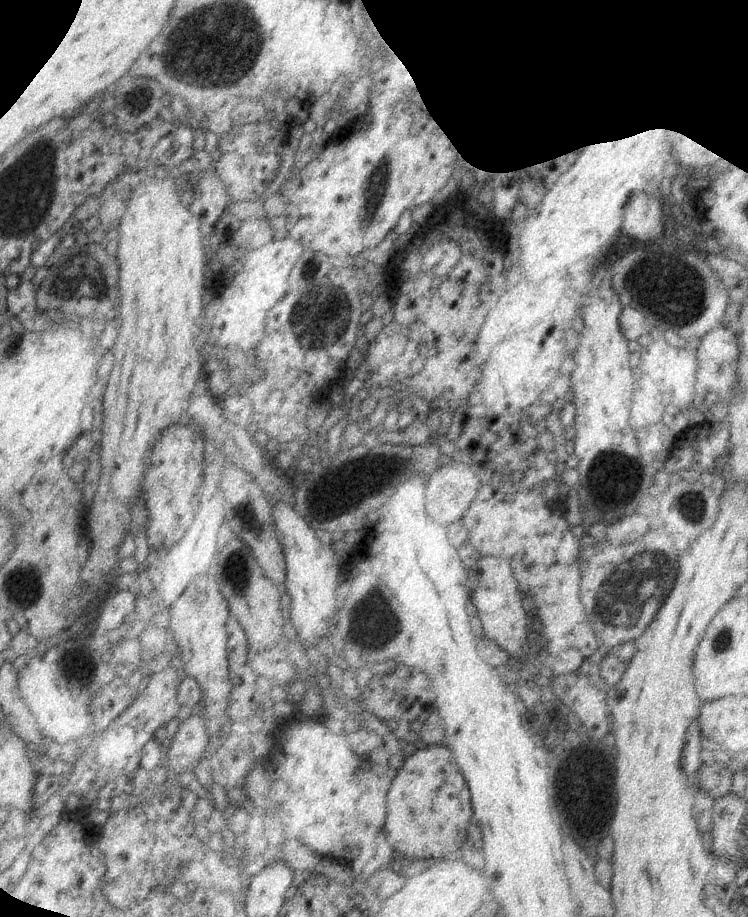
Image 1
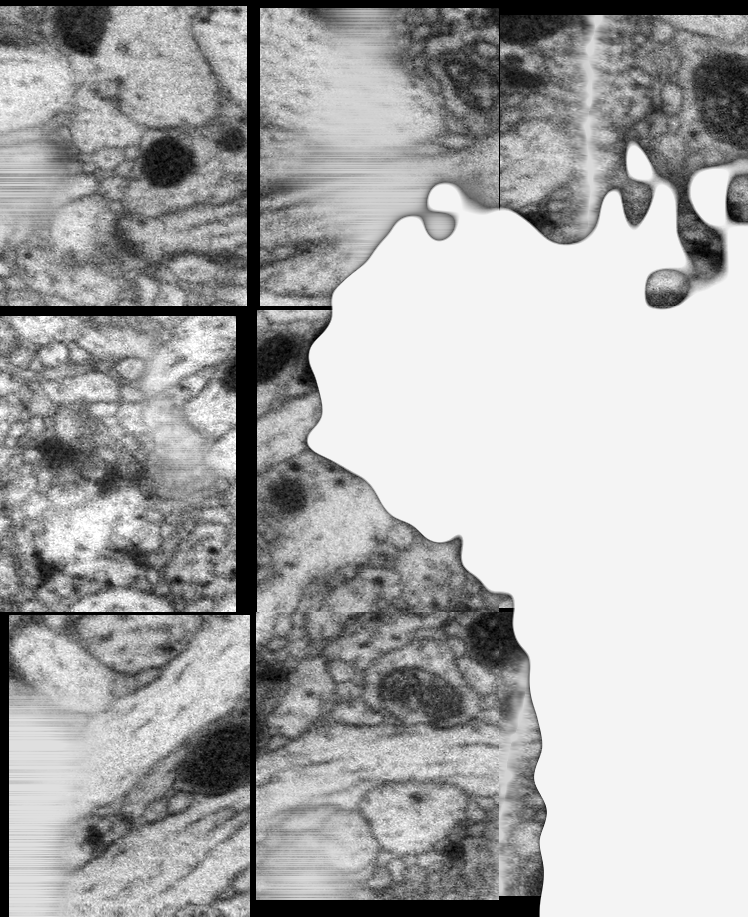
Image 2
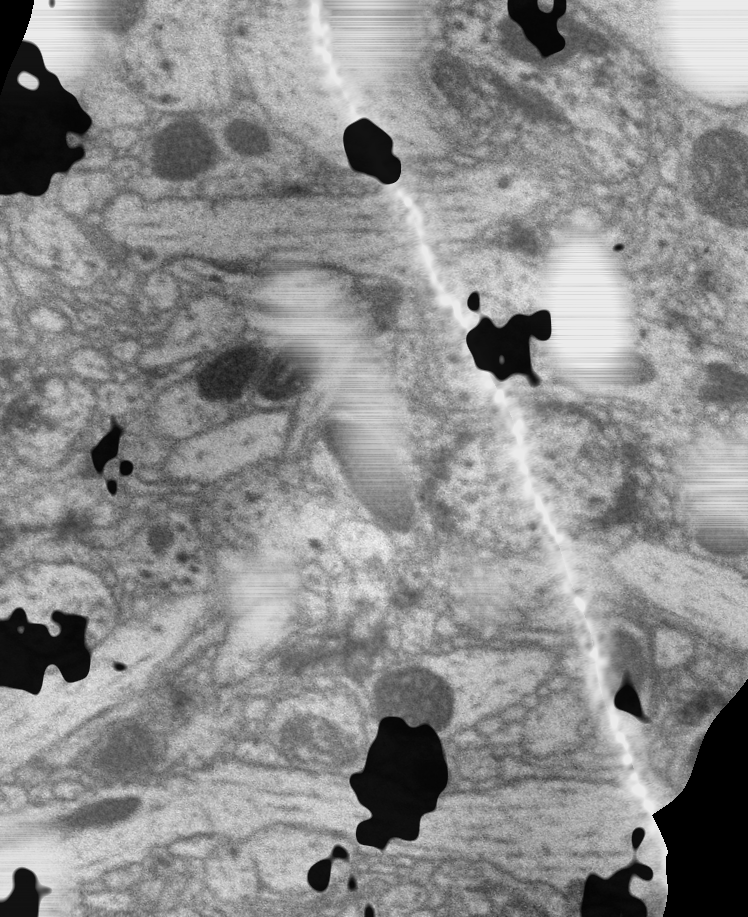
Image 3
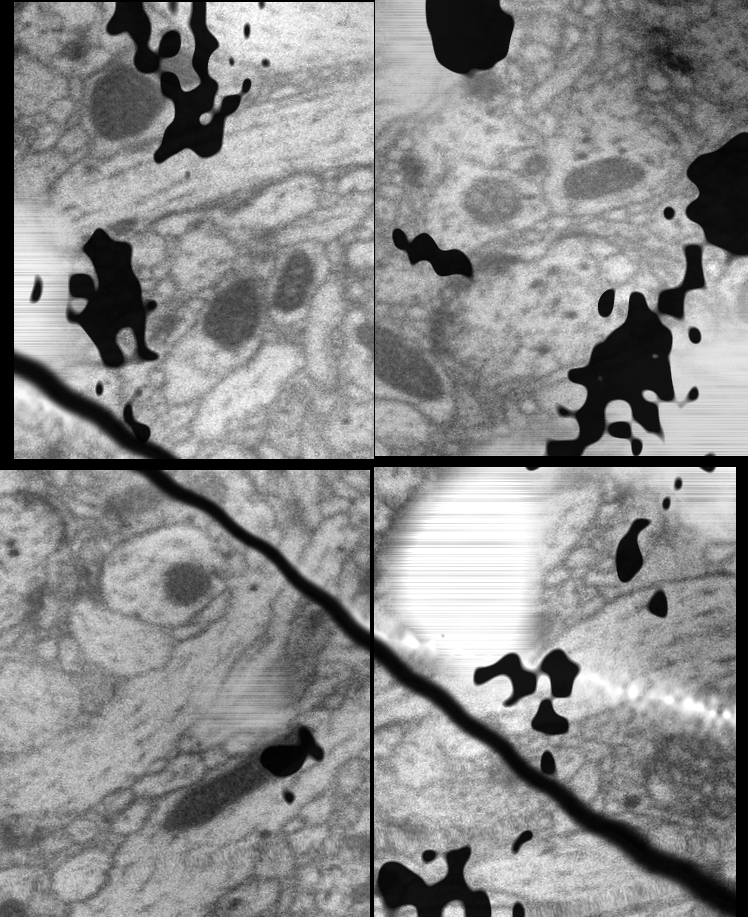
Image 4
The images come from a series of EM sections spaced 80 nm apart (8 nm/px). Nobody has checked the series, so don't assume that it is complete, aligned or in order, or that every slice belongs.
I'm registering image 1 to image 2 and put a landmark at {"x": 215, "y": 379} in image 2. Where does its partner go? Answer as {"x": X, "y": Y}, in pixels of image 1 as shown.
{"x": 238, "y": 618}

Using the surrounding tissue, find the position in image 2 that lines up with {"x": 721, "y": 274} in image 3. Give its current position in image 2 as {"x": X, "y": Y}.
{"x": 742, "y": 197}

